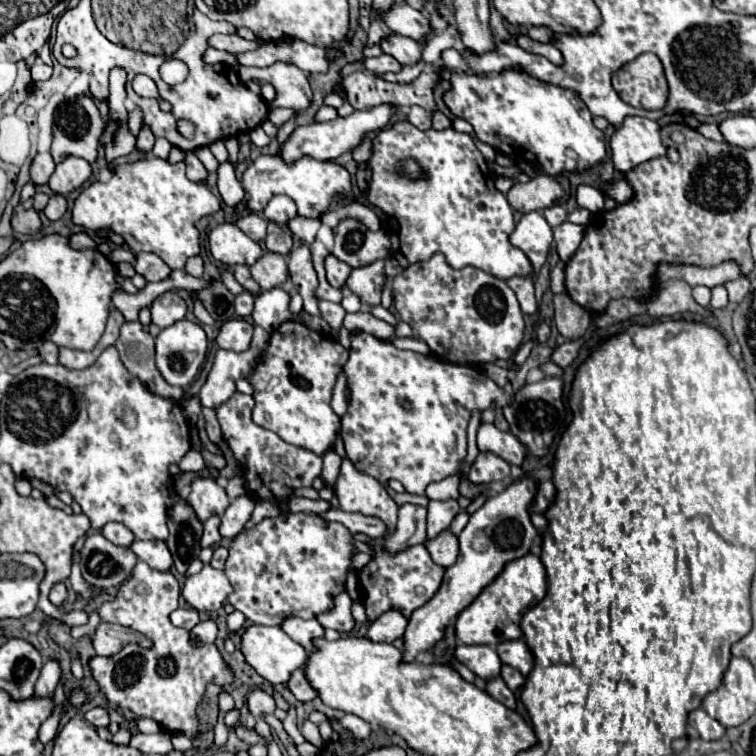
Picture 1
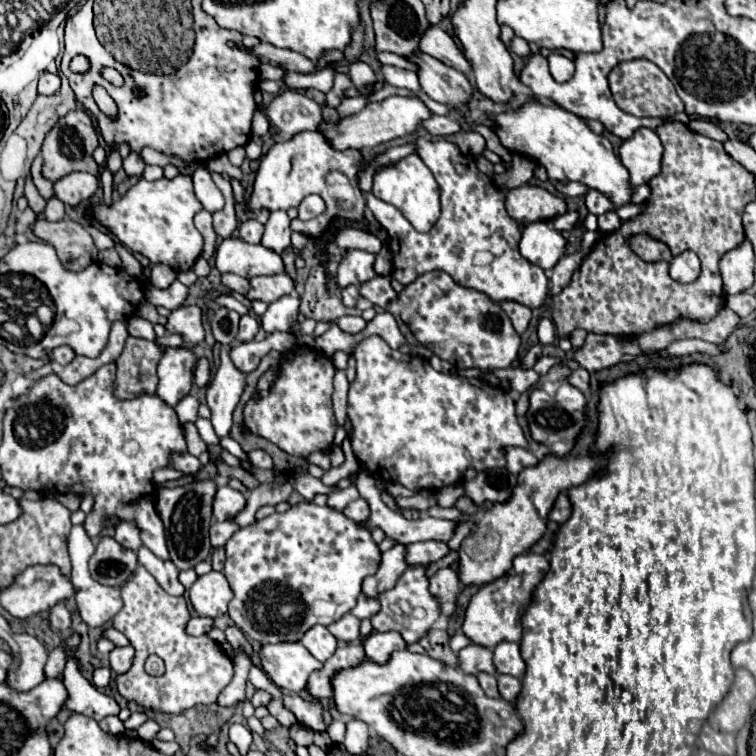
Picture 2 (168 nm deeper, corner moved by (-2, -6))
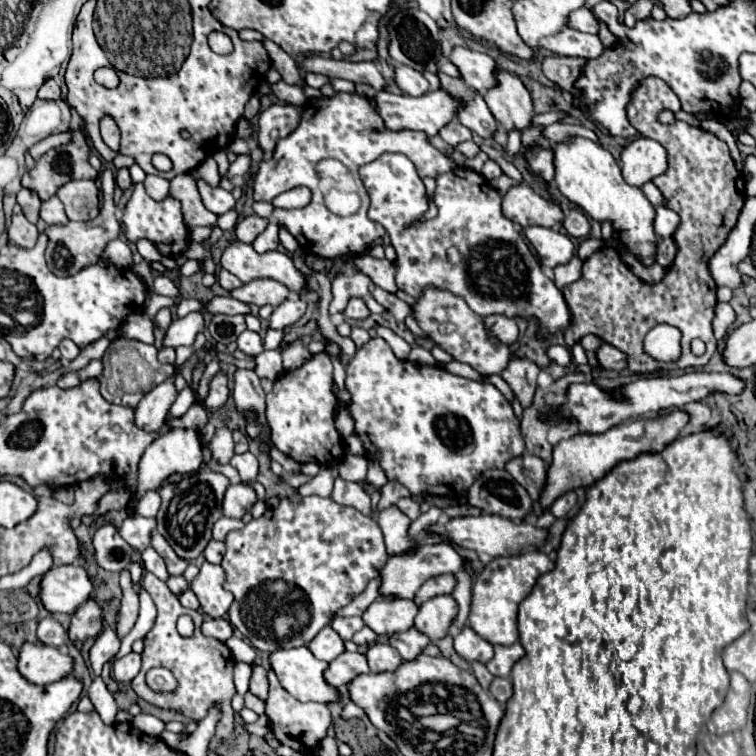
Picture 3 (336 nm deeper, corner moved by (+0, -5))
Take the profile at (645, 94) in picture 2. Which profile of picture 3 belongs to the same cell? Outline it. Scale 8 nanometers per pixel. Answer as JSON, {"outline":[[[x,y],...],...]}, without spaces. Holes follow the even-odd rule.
{"outline":[[[646,77],[642,83],[638,83],[626,107],[628,119],[640,131],[640,135],[658,141],[668,151],[668,169],[664,175],[654,179],[654,185],[664,195],[666,207],[680,215],[680,225],[674,233],[674,243],[678,249],[674,263],[666,269],[662,281],[646,283],[636,277],[626,263],[622,263],[620,253],[614,247],[604,245],[584,261],[582,277],[562,289],[570,309],[570,327],[564,329],[564,345],[572,347],[584,335],[592,333],[604,343],[618,347],[628,357],[628,369],[632,373],[702,367],[716,353],[718,343],[712,333],[712,319],[718,303],[718,287],[710,277],[708,263],[716,255],[718,247],[726,243],[746,201],[746,181],[736,169],[728,145],[722,139],[682,121],[680,125],[658,123],[660,111],[676,111],[678,107],[681,107],[681,103],[677,95],[670,87],[666,87],[666,83],[662,83],[662,79],[654,77]],[[658,323],[668,323],[680,329],[680,359],[664,363],[644,351],[644,337]],[[692,339],[702,339],[706,343],[706,353],[702,357],[692,353]]]}

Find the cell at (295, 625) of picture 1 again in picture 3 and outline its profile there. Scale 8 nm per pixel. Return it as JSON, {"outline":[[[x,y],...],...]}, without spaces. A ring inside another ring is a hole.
{"outline":[[[322,627],[322,631],[308,643],[308,649],[314,653],[316,659],[332,661],[344,651],[344,643],[340,643],[340,635],[332,627]]]}

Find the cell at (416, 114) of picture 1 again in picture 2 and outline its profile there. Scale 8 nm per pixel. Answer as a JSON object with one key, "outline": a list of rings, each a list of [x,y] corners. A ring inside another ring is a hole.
{"outline":[[[430,116],[424,124],[422,124],[432,136],[452,136],[452,134],[458,134],[462,130],[462,126],[448,118],[448,116]]]}

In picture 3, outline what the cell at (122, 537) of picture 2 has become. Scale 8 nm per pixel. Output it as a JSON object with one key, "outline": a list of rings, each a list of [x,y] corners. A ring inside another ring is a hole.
{"outline":[[[130,515],[130,517],[124,519],[118,533],[130,547],[134,547],[136,551],[144,551],[150,545],[150,531],[154,527],[156,527],[154,519],[140,517],[140,515]]]}

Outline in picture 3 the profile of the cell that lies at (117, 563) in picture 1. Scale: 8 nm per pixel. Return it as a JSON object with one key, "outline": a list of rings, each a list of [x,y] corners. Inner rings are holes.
{"outline":[[[106,523],[96,529],[92,547],[96,551],[98,567],[102,567],[104,571],[114,571],[114,573],[120,573],[122,569],[126,569],[134,553],[134,549],[118,535],[112,523]]]}

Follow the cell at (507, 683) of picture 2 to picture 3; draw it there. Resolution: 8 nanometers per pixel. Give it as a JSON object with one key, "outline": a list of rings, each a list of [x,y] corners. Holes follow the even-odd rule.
{"outline":[[[494,677],[494,681],[490,683],[490,693],[500,705],[504,705],[512,697],[512,681],[504,677]]]}

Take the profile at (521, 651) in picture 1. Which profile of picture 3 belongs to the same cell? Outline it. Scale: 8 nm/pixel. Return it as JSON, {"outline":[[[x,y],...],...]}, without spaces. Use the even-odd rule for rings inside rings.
{"outline":[[[516,641],[512,645],[494,645],[494,657],[486,663],[486,669],[496,677],[510,677],[514,663],[524,655],[522,645]]]}

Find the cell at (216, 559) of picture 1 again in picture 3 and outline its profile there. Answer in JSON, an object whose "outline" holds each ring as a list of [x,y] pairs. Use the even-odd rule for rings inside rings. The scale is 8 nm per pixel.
{"outline":[[[210,541],[208,547],[204,549],[204,557],[206,557],[208,563],[218,565],[218,563],[222,561],[222,557],[224,557],[224,543],[220,543],[220,541]]]}

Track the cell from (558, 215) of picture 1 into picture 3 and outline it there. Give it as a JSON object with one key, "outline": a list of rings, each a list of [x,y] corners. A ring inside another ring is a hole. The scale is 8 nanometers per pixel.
{"outline":[[[572,209],[564,221],[562,221],[564,229],[568,231],[568,235],[572,237],[586,237],[588,231],[590,231],[590,223],[586,219],[586,215],[580,211],[580,209]]]}

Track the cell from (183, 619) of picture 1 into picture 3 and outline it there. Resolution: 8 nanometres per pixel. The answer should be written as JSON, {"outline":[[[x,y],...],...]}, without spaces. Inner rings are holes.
{"outline":[[[204,619],[202,633],[208,637],[214,637],[218,641],[226,641],[232,635],[232,625],[226,619]]]}

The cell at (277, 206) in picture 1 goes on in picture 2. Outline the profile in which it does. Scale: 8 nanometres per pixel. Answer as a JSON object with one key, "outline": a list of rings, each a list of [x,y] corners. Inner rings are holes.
{"outline":[[[276,210],[270,214],[270,220],[266,222],[262,246],[282,254],[290,246],[290,234],[292,234],[292,230],[290,230],[288,214],[284,210]]]}

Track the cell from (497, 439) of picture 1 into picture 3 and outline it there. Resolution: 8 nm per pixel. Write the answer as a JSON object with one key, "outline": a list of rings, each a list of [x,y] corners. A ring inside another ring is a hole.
{"outline":[[[530,453],[514,457],[506,463],[506,471],[528,491],[532,501],[538,501],[546,481],[546,463]]]}

